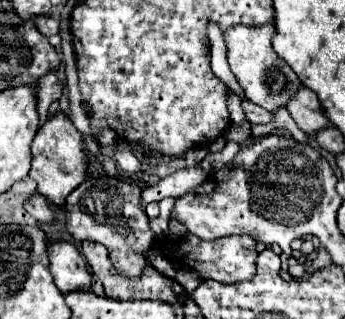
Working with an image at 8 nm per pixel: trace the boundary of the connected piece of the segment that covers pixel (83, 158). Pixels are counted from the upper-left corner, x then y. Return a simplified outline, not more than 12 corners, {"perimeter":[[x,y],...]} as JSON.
{"perimeter":[[62,112],[32,142],[30,178],[62,208],[86,180],[82,134]]}

